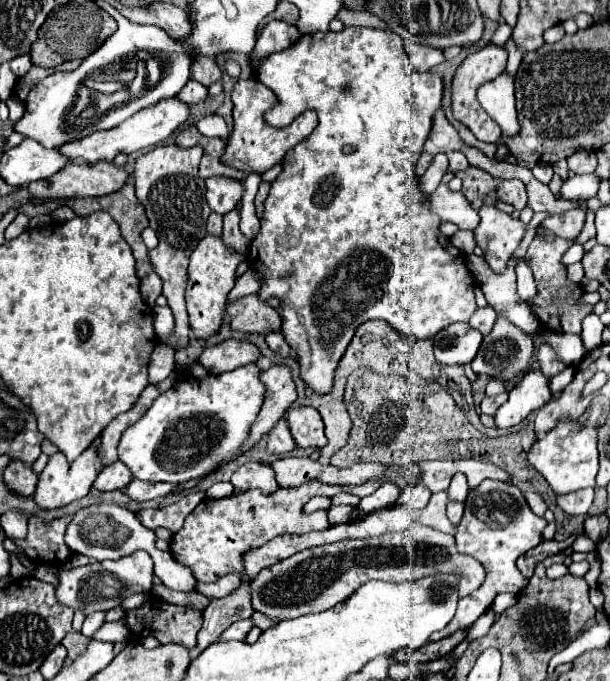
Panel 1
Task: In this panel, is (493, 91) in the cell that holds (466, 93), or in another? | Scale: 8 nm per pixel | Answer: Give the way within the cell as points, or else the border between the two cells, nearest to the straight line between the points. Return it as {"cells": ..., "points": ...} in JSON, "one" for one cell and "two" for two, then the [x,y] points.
{"cells":"two","points":[[502,141],[501,128],[488,113],[485,113],[478,100],[477,91],[480,86],[495,80],[505,71]]}

